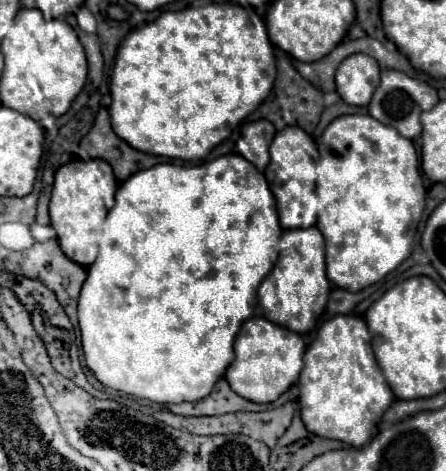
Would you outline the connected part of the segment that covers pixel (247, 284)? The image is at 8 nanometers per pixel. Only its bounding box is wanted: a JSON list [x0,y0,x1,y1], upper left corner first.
[77,153,291,405]

